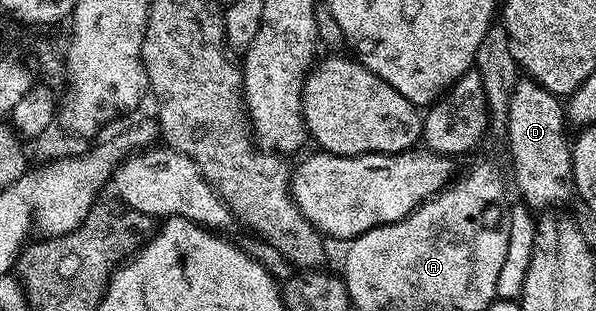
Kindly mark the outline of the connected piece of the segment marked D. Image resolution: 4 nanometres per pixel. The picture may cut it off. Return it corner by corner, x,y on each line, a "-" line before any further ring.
527,78
517,79
516,89
510,98
510,106
508,107
506,133
508,132
508,148
512,151
512,172
516,175
516,188
520,191
519,199
533,210
548,210
553,206
560,206
556,204
560,204
563,200
568,200
571,196
574,196
574,181
572,179
572,144
570,143
570,136
568,140
568,132
564,129
564,124
566,125
566,104
561,97
550,94
550,90
546,90
542,85
533,80

